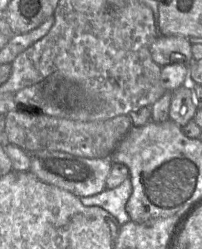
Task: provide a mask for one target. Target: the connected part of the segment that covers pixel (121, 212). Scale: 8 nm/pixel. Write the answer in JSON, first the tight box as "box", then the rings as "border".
{"box":[79,177,132,225],"border":[[[129,177],[114,189],[105,189],[94,196],[79,197],[84,206],[98,206],[112,216],[120,225],[130,221],[130,217],[125,210],[126,203],[132,194],[132,184]]]}

